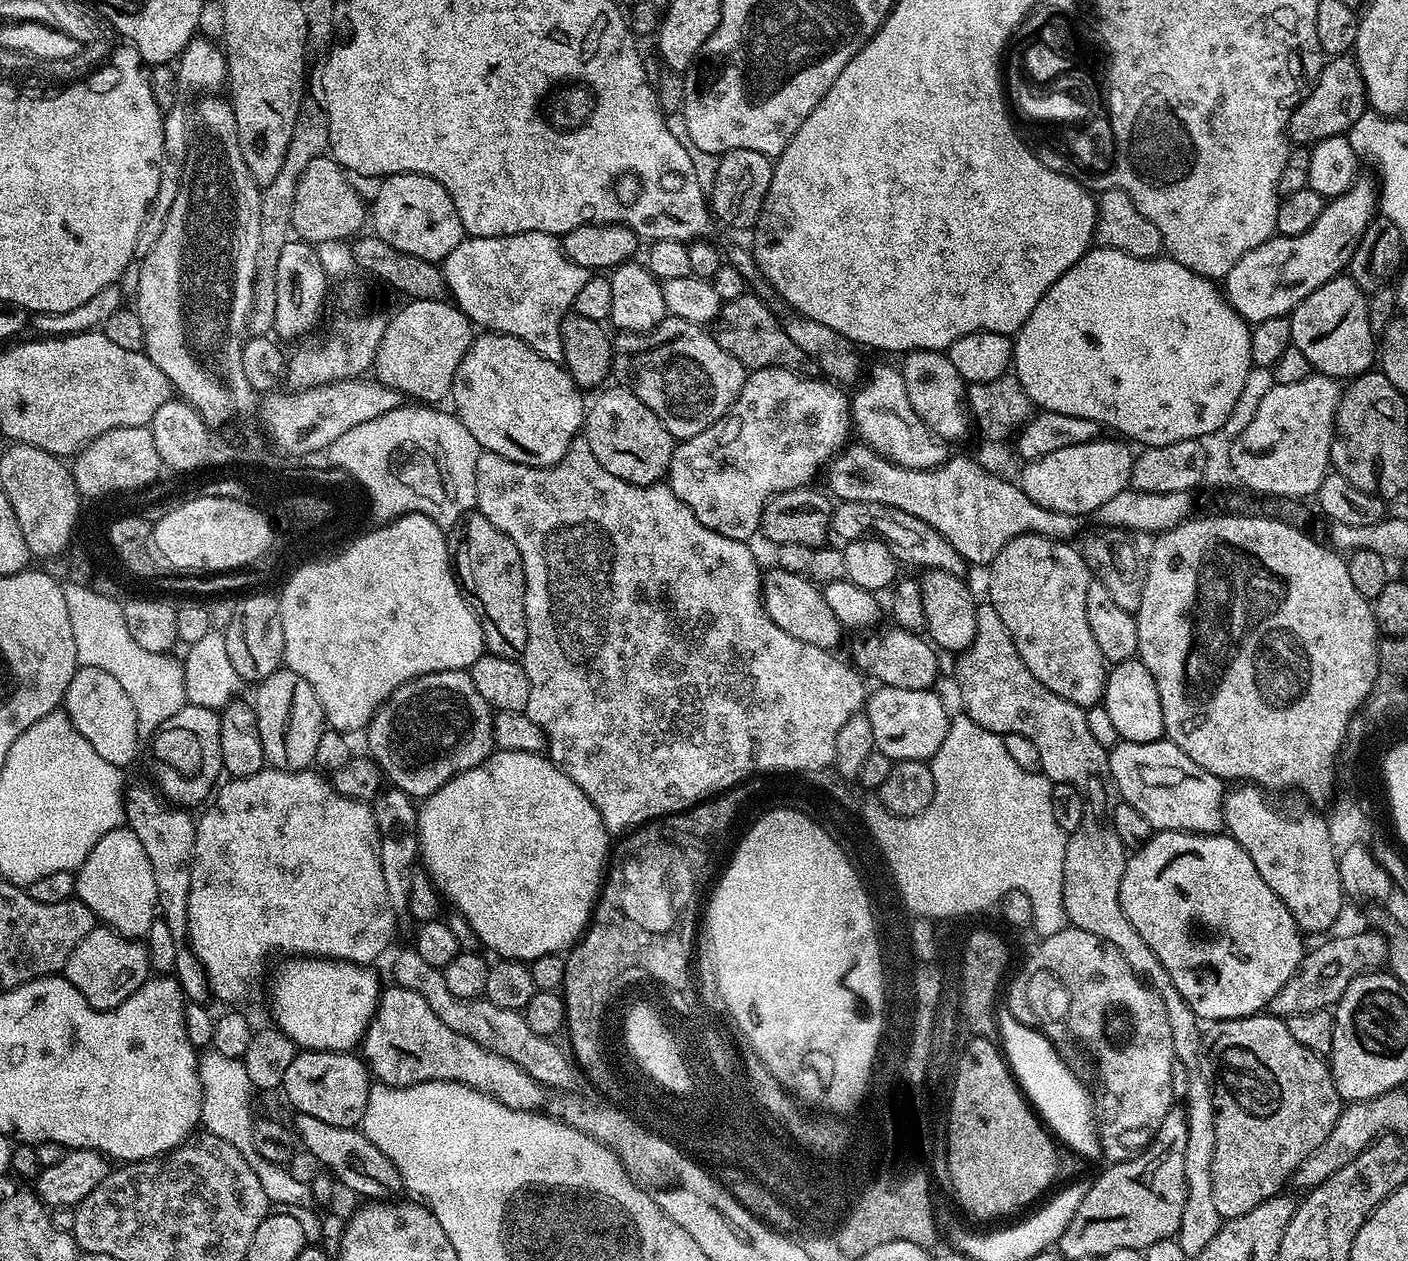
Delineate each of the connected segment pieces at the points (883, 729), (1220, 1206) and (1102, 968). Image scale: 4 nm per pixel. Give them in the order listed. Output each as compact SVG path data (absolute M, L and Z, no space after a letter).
M877 687L877 692L867 697L866 714L874 729L876 751L886 754L892 761L931 761L932 755L946 738L950 711L942 697L932 688L902 690L901 688Z
M1257 1014L1255 1016L1245 1016L1242 1020L1218 1020L1215 1021L1211 1025L1212 1028L1203 1033L1202 1036L1202 1050L1200 1051L1200 1065L1202 1066L1202 1070L1204 1071L1204 1077L1207 1078L1209 1086L1212 1087L1212 1101L1214 1102L1214 1110L1216 1113L1214 1114L1214 1158L1211 1162L1211 1174L1213 1185L1213 1201L1214 1206L1217 1207L1218 1214L1222 1220L1233 1220L1236 1217L1240 1217L1242 1214L1248 1213L1250 1210L1254 1208L1254 1206L1258 1206L1261 1202L1268 1200L1272 1196L1279 1196L1281 1193L1285 1191L1284 1184L1288 1184L1292 1179L1292 1175L1296 1173L1298 1170L1298 1166L1302 1166L1302 1162L1306 1162L1306 1158L1310 1158L1310 1154L1314 1150L1318 1150L1318 1146L1322 1146L1322 1142L1326 1142L1326 1138L1328 1135L1334 1130L1334 1126L1338 1122L1338 1118L1340 1117L1342 1111L1342 1101L1340 1099L1340 1095L1338 1094L1338 1090L1334 1086L1334 1082L1332 1081L1332 1070L1329 1064L1329 1061L1325 1059L1323 1056L1319 1056L1318 1054L1314 1054L1314 1050L1306 1050L1306 1046L1302 1046L1302 1042L1297 1042L1294 1038L1294 1034L1290 1034L1290 1030L1288 1029L1288 1021L1287 1019L1274 1016L1271 1014Z
M1066 926L1062 930L1058 930L1058 934L1043 937L1039 943L1040 945L1037 947L1035 945L1032 953L1030 970L1034 971L1037 966L1048 967L1053 972L1059 972L1064 980L1068 980L1068 989L1072 990L1072 1028L1076 1028L1075 1039L1079 1043L1084 1043L1092 1051L1092 1056L1096 1059L1096 1072L1100 1075L1101 1082L1104 1083L1104 1093L1101 1094L1100 1100L1098 1096L1098 1135L1103 1155L1105 1157L1108 1155L1109 1161L1112 1162L1130 1160L1132 1157L1140 1155L1151 1144L1152 1139L1156 1137L1162 1126L1162 1118L1166 1118L1166 1114L1174 1106L1174 1097L1170 1090L1170 1070L1172 1063L1177 1059L1174 1054L1174 1038L1170 1038L1170 1022L1166 1022L1164 1004L1156 997L1155 992L1137 976L1136 971L1129 966L1124 955L1118 950L1118 946L1114 946L1106 938L1098 938L1098 934L1090 934L1081 928Z

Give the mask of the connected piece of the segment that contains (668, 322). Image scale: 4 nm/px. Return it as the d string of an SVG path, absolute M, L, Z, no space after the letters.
M668 316L652 332L620 332L612 341L612 370L615 379L620 379L617 381L623 387L629 388L635 396L642 398L642 402L646 402L646 406L650 406L650 410L654 410L654 414L658 414L658 418L666 426L668 433L677 441L694 438L694 434L702 434L702 430L706 430L711 424L722 419L728 412L728 409L732 407L732 403L738 398L746 375L744 364L738 362L738 358L734 358L726 350L722 350L722 346L718 346L715 335L707 327L694 322L686 322L677 316Z

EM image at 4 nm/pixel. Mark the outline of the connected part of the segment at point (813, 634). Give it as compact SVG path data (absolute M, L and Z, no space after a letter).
M779 566L772 568L763 573L761 599L774 626L778 626L778 630L786 630L786 634L798 638L798 642L810 642L810 646L825 650L839 649L842 625L838 622L834 610L826 606L826 598L823 597L821 589L801 573L786 571Z

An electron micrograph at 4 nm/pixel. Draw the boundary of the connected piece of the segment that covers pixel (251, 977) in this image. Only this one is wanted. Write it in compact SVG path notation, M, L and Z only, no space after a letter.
M268 766L263 772L253 776L241 780L232 778L227 782L229 784L224 789L221 787L215 793L214 799L207 805L208 813L202 818L199 817L196 825L196 841L192 855L192 885L188 899L188 943L192 953L204 968L209 993L215 999L217 996L224 1006L239 1005L236 1004L239 1000L246 999L255 990L256 979L263 974L268 959L275 952L293 952L292 956L296 958L323 958L343 960L361 966L375 965L375 960L392 944L392 935L396 932L397 913L387 898L385 879L382 878L379 828L376 825L373 809L367 803L338 794L332 789L331 783L316 770L280 772Z

